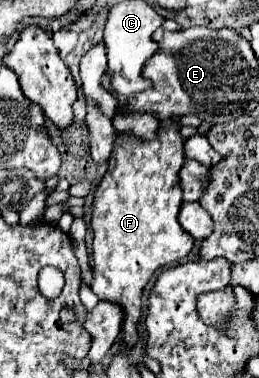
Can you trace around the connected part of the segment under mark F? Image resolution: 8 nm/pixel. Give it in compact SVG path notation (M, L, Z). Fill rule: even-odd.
M177 120L173 122L161 122L157 130L155 140L143 140L137 138L131 132L121 132L115 140L113 154L109 158L109 168L105 176L99 182L99 188L93 194L93 218L91 226L95 232L93 238L93 258L95 258L95 270L93 270L93 284L91 290L101 300L113 300L123 306L125 322L123 322L123 340L131 346L137 340L135 322L141 316L143 308L143 288L147 286L149 278L163 266L179 262L179 258L187 258L187 254L193 248L193 238L181 228L177 216L183 202L183 192L179 184L179 170L185 164L185 152L183 152L183 138L179 134L181 124Z

